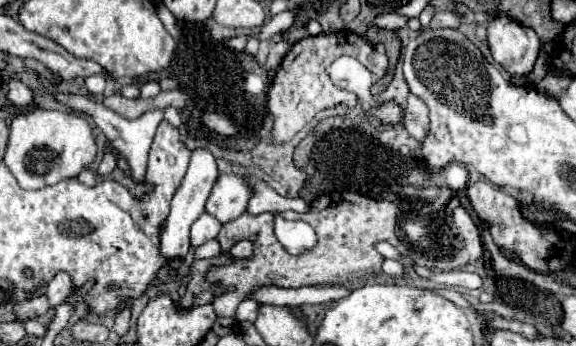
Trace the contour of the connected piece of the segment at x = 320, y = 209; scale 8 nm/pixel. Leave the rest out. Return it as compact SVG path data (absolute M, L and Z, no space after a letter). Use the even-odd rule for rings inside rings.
M353 194L351 202L339 198L337 204L323 196L311 204L307 214L297 214L287 210L281 214L287 220L305 220L317 232L317 246L303 254L303 256L287 256L273 234L273 216L271 212L265 214L241 214L239 218L223 224L217 242L221 244L221 252L231 258L231 264L225 266L211 266L205 274L205 280L223 290L237 290L245 296L251 296L255 290L263 286L279 286L279 288L301 288L301 286L319 286L319 284L335 284L345 282L351 278L365 278L367 274L379 272L383 256L373 248L375 242L387 240L399 252L407 254L407 244L397 236L397 206L387 200L373 200L359 194ZM241 242L253 242L255 250L251 258L235 258L231 256L231 248Z

